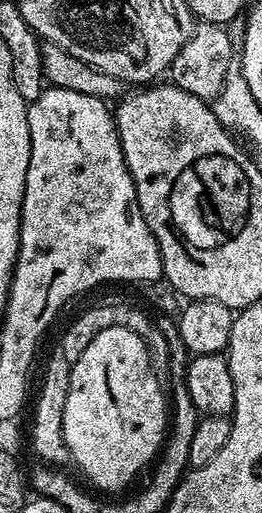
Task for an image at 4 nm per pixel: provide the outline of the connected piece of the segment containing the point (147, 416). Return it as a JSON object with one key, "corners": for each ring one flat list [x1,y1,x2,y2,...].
{"corners":[[108,327,108,331,100,331,100,335,88,343,84,355,71,364,62,430,71,462,82,468,85,480,95,490,110,495,117,494,114,493,117,489,124,488,146,464,149,466,159,456,168,433,168,397,152,371,148,347,136,331,128,331,128,327]]}

